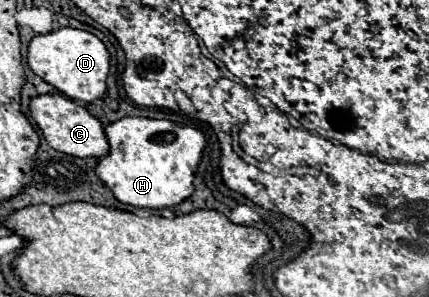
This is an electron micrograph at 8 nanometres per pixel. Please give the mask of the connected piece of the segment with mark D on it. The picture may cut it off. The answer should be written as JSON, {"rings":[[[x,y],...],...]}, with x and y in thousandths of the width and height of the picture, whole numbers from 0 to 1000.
{"rings":[[[142,94],[100,121],[82,121],[68,148],[63,182],[68,229],[110,283],[128,290],[142,316],[184,343],[217,343],[249,316],[254,249],[254,175],[245,148],[212,108]]]}

